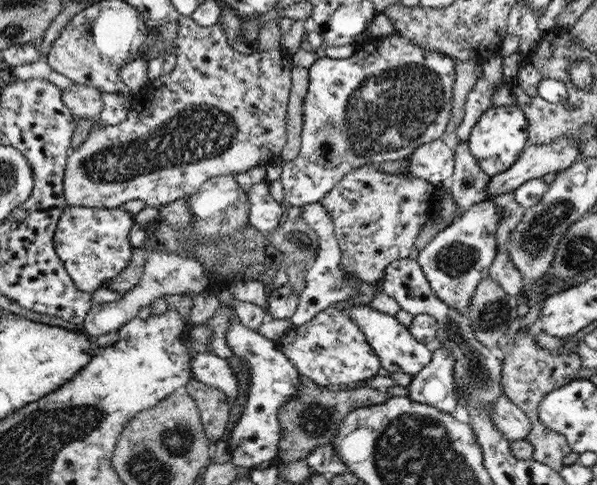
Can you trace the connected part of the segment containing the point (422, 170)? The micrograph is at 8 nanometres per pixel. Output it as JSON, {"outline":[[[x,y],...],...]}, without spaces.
{"outline":[[[444,140],[428,142],[408,155],[408,168],[402,173],[414,175],[439,186],[450,181],[455,170],[455,150]]]}

